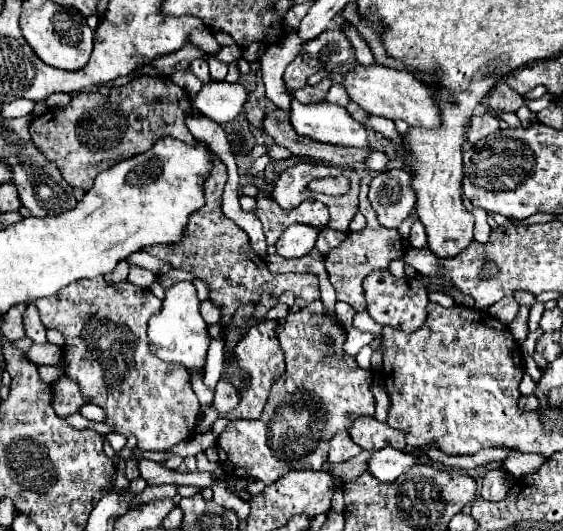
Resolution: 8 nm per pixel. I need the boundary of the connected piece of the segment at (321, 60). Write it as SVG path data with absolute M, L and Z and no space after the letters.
M324 30L318 38L304 44L296 60L288 64L284 72L286 92L292 96L292 92L304 88L306 80L320 70L344 74L354 68L354 64L356 56L346 34L342 30Z

